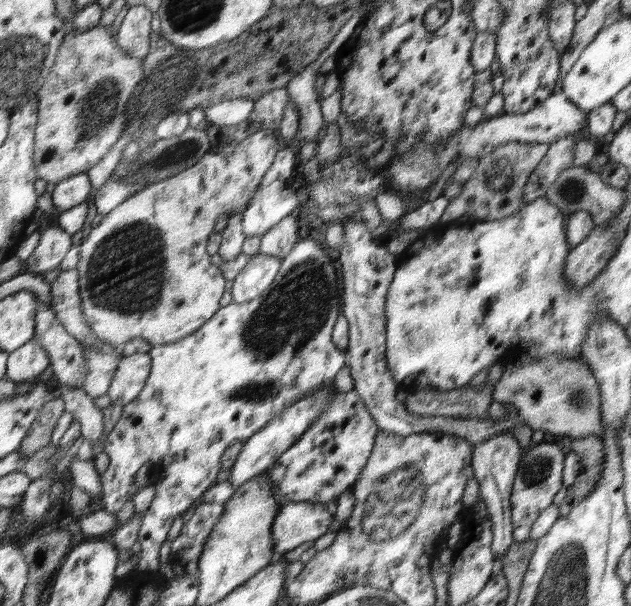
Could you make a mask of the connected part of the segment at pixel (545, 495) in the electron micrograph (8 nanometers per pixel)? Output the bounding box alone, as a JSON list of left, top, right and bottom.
[510,443,563,543]

